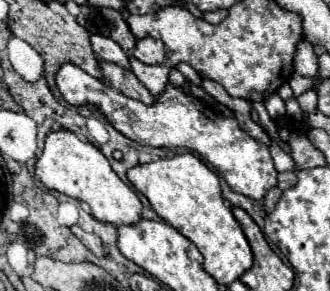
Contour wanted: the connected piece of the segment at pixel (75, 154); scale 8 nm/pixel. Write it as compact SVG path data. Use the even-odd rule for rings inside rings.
M56 130L46 136L42 156L36 160L36 176L46 188L86 202L90 206L92 216L100 222L120 226L134 224L140 220L142 202L136 192L118 178L118 174L110 168L108 158L96 146L86 140L80 140L70 130Z

